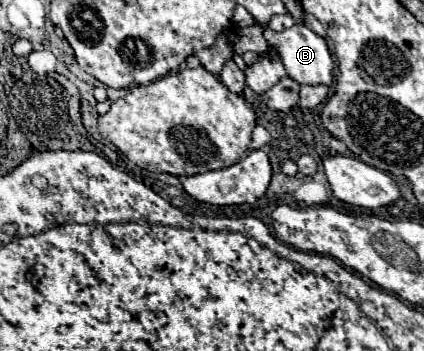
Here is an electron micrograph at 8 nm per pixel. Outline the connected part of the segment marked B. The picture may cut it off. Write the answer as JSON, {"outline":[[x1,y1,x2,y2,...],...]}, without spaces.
{"outline":[[292,25,290,29,284,29,280,33,272,31,270,27,264,29,264,37,268,45,276,47,282,59,282,65,286,67,286,73,290,79,294,79,300,85,330,85,334,79,334,61,328,51,326,41,316,35,306,25]]}

